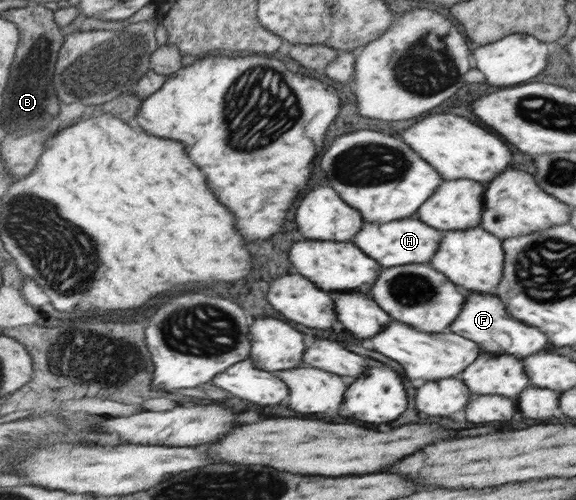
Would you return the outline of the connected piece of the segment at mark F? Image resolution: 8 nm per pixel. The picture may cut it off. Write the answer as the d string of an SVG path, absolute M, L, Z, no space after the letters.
M461 289L461 292L465 294L466 298L463 310L460 312L459 318L455 320L457 324L451 324L450 330L457 332L459 336L476 341L481 350L495 355L516 356L523 360L523 358L541 352L547 346L547 335L541 330L531 328L523 322L511 322L513 318L505 312L505 304L497 296L477 294L477 292L466 289Z

